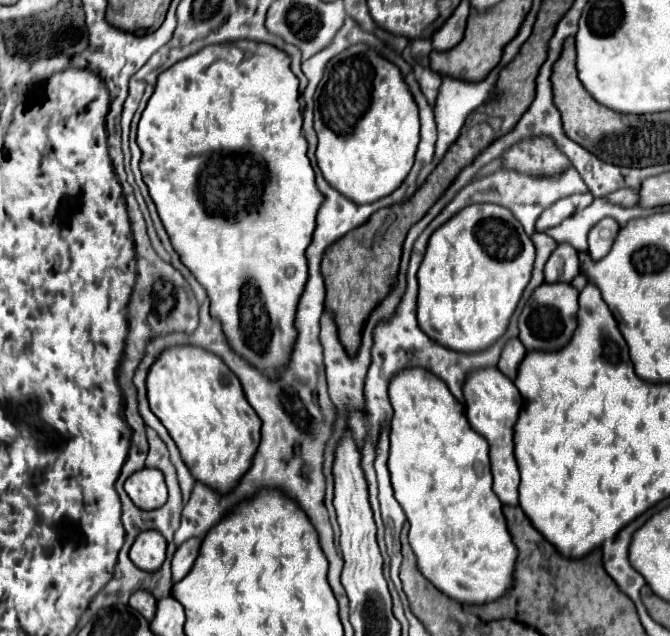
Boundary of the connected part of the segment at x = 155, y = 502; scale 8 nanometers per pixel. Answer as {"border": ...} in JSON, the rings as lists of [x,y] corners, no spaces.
{"border":[[[142,468],[134,472],[126,482],[124,490],[134,500],[134,504],[142,510],[160,508],[166,502],[166,484],[164,474],[158,468]]]}

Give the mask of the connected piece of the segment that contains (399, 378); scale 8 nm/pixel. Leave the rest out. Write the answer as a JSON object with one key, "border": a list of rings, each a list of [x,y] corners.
{"border":[[[404,368],[404,372],[396,372],[388,384],[388,398],[394,410],[394,416],[390,420],[390,456],[388,456],[388,470],[390,470],[390,478],[392,478],[392,488],[394,488],[394,496],[400,502],[400,506],[406,512],[406,518],[410,522],[410,546],[418,558],[418,568],[420,572],[442,592],[446,592],[446,596],[458,600],[460,604],[486,604],[492,602],[496,598],[500,598],[510,586],[512,586],[512,572],[514,572],[514,560],[516,560],[516,546],[510,540],[508,528],[506,528],[506,520],[502,514],[502,504],[498,500],[498,496],[492,490],[492,474],[490,474],[490,458],[488,458],[488,442],[472,430],[472,426],[466,420],[464,414],[464,406],[452,396],[452,392],[448,390],[448,386],[436,378],[432,372],[428,374],[428,370],[422,368]]]}

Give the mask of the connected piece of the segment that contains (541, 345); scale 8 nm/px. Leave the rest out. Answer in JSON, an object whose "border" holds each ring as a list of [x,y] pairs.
{"border":[[[540,284],[532,296],[528,298],[522,314],[518,318],[520,328],[520,342],[526,350],[560,350],[572,338],[576,330],[576,312],[578,312],[578,290],[572,284]]]}

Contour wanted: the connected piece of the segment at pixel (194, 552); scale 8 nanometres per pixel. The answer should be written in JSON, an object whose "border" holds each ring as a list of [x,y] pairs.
{"border":[[[190,538],[182,546],[178,546],[174,558],[172,558],[172,578],[174,582],[180,582],[192,568],[194,560],[198,558],[200,550],[200,538]]]}

